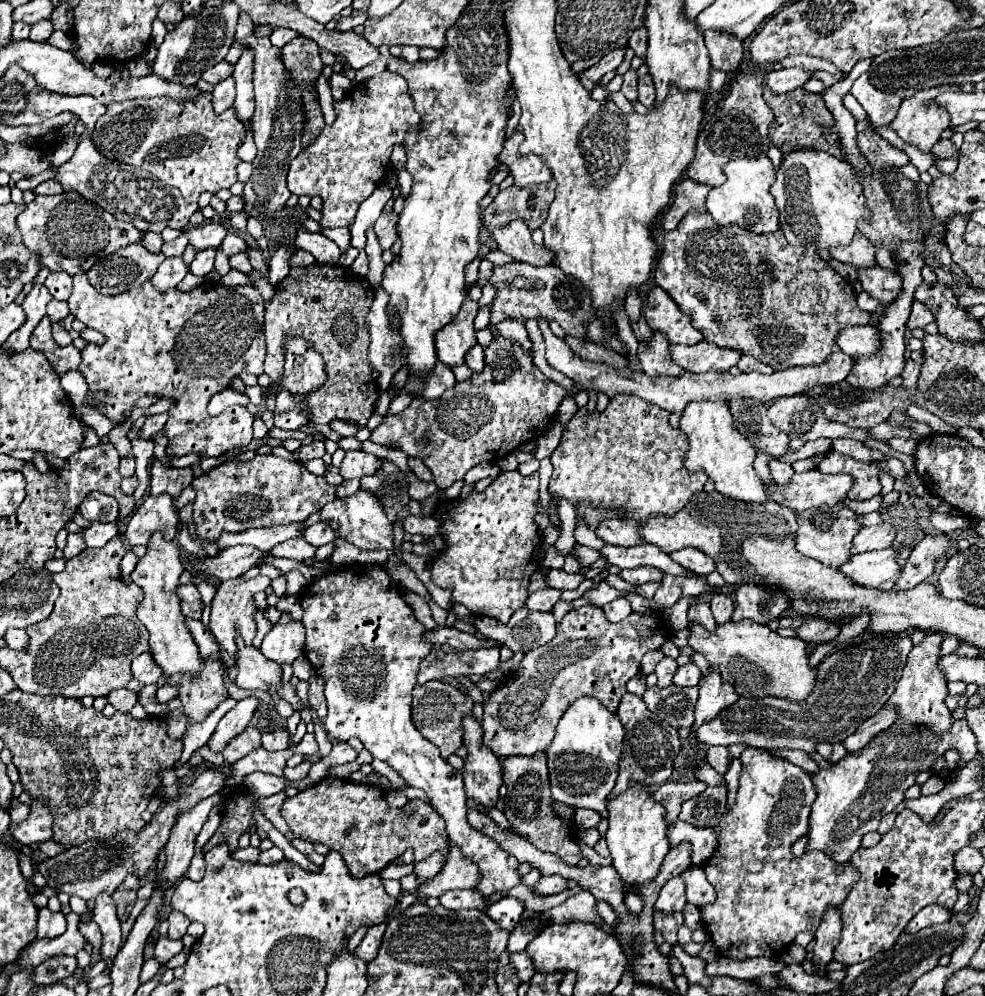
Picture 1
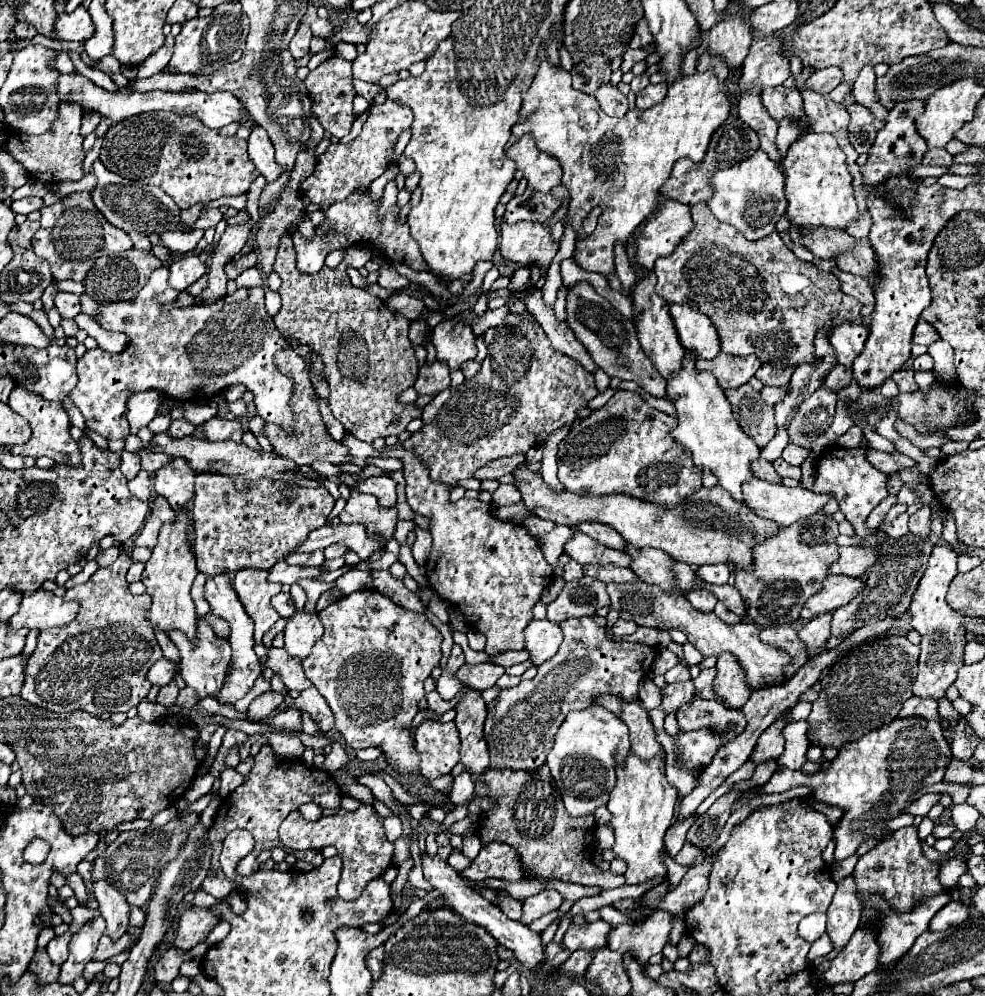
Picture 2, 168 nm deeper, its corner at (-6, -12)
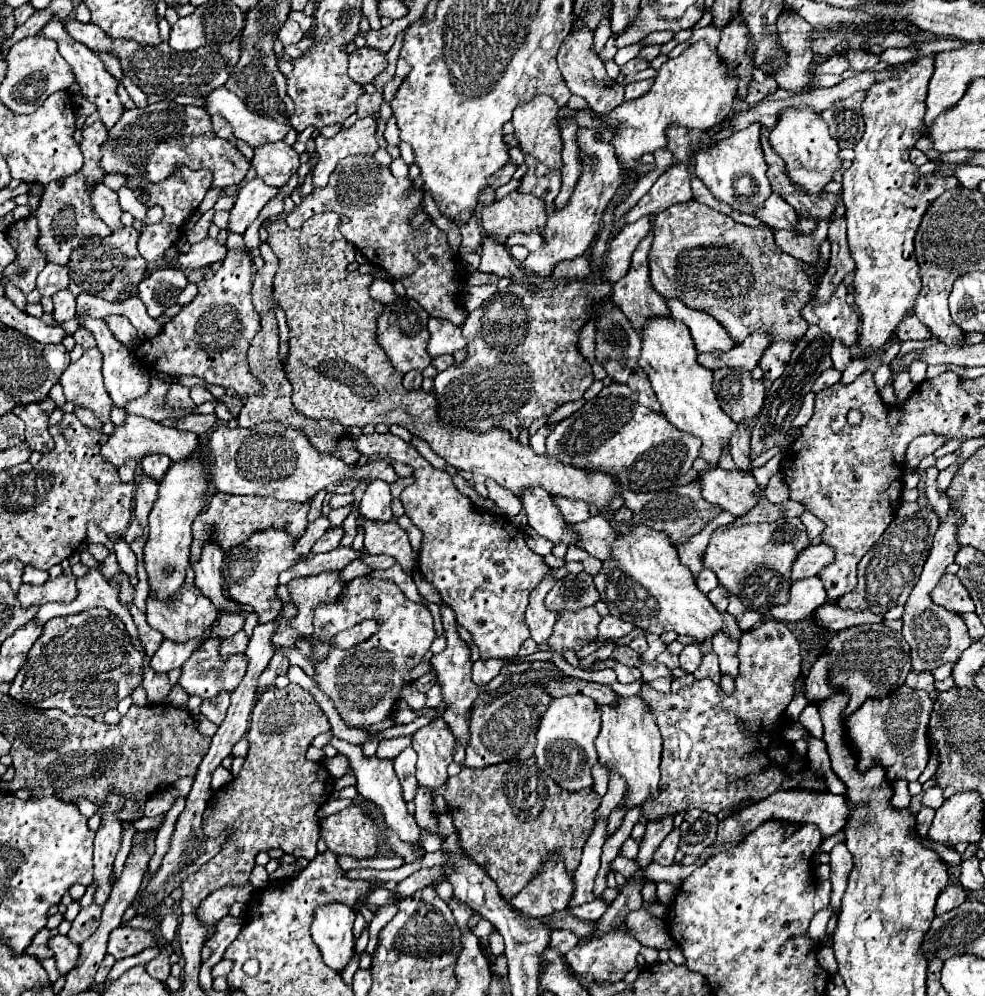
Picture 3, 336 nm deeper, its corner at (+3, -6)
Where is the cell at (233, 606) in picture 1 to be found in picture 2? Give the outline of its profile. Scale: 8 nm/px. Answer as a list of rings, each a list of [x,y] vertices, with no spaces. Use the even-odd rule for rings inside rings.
[[[243,568],[235,572],[233,588],[245,606],[247,614],[255,622],[255,642],[261,642],[263,634],[279,620],[279,614],[269,604],[269,600],[281,592],[279,584],[271,584],[267,580],[267,570],[257,568]]]

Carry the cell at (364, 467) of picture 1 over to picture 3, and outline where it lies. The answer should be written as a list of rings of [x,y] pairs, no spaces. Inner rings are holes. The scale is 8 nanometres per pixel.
[[[370,482],[366,492],[364,492],[364,498],[360,502],[360,514],[364,518],[370,518],[370,520],[384,520],[388,522],[392,518],[392,510],[390,510],[390,484],[388,482]]]

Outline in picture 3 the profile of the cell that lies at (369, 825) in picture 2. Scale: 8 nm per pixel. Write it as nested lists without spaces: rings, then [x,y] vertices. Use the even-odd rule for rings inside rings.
[[[350,804],[342,812],[320,820],[320,836],[334,854],[362,860],[376,856],[380,830],[358,804]]]

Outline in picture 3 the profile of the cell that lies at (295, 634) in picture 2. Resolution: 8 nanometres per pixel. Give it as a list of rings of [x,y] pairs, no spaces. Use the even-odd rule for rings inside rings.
[[[322,572],[308,578],[294,578],[288,582],[290,598],[296,606],[296,616],[288,620],[288,626],[294,628],[300,636],[310,636],[314,608],[320,602],[334,602],[342,590],[342,582],[338,580],[338,572]]]

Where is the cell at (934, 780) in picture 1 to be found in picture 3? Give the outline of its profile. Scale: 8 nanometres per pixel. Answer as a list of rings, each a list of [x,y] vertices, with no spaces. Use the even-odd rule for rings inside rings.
[[[922,806],[922,810],[916,814],[916,830],[922,838],[928,836],[928,830],[930,830],[930,824],[932,824],[932,818],[934,818],[934,808],[926,808]]]

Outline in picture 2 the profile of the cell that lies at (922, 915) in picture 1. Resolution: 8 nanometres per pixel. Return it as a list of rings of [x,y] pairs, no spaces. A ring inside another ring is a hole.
[[[953,900],[949,902],[945,908],[941,908],[941,912],[937,912],[937,916],[933,918],[933,924],[929,926],[929,930],[947,930],[951,926],[957,926],[961,922],[965,922],[969,918],[969,910],[961,900]]]

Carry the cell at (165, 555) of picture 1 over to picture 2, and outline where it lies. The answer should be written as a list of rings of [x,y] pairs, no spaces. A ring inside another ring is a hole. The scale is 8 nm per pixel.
[[[179,510],[175,522],[161,526],[157,546],[153,548],[151,558],[145,562],[141,582],[147,586],[147,594],[153,596],[153,604],[149,610],[151,626],[159,626],[165,632],[177,628],[187,632],[189,638],[193,638],[197,614],[195,614],[195,604],[189,592],[197,576],[197,568],[195,568],[195,554],[191,552],[187,534],[189,534],[189,516],[185,510]]]

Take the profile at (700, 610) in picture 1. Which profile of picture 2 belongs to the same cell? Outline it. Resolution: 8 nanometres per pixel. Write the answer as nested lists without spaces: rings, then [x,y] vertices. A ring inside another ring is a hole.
[[[695,586],[695,588],[691,588],[691,590],[687,592],[687,600],[689,600],[697,610],[701,610],[701,612],[711,612],[711,610],[715,608],[715,604],[717,604],[715,594],[709,592],[709,590],[705,590],[705,588],[699,588],[699,586]]]

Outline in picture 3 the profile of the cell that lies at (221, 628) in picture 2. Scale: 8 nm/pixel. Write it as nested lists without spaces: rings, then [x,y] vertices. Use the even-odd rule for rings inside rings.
[[[220,612],[218,620],[214,622],[212,636],[220,636],[220,638],[228,638],[232,634],[236,634],[238,630],[242,630],[244,626],[244,614],[228,614],[228,612]]]

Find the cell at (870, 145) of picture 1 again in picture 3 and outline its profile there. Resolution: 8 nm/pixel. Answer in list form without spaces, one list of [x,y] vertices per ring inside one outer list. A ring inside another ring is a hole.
[[[856,92],[822,112],[824,122],[830,126],[830,136],[838,140],[840,148],[854,148],[862,138],[864,118],[860,106],[864,96],[864,92]]]

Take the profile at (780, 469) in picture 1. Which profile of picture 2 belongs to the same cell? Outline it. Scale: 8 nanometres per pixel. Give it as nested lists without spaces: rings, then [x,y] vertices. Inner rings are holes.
[[[757,458],[757,460],[751,460],[749,466],[751,466],[751,472],[753,472],[757,478],[769,480],[769,482],[775,482],[775,484],[781,482],[781,476],[775,472],[775,468],[773,468],[771,462],[767,462],[767,460],[763,460],[763,458]]]

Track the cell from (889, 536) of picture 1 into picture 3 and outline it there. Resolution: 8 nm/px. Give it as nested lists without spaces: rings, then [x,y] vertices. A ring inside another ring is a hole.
[[[818,544],[818,546],[808,546],[804,552],[798,554],[794,568],[792,568],[792,578],[810,578],[820,574],[820,570],[828,564],[834,562],[834,550],[828,544]],[[816,568],[816,570],[812,570]]]

